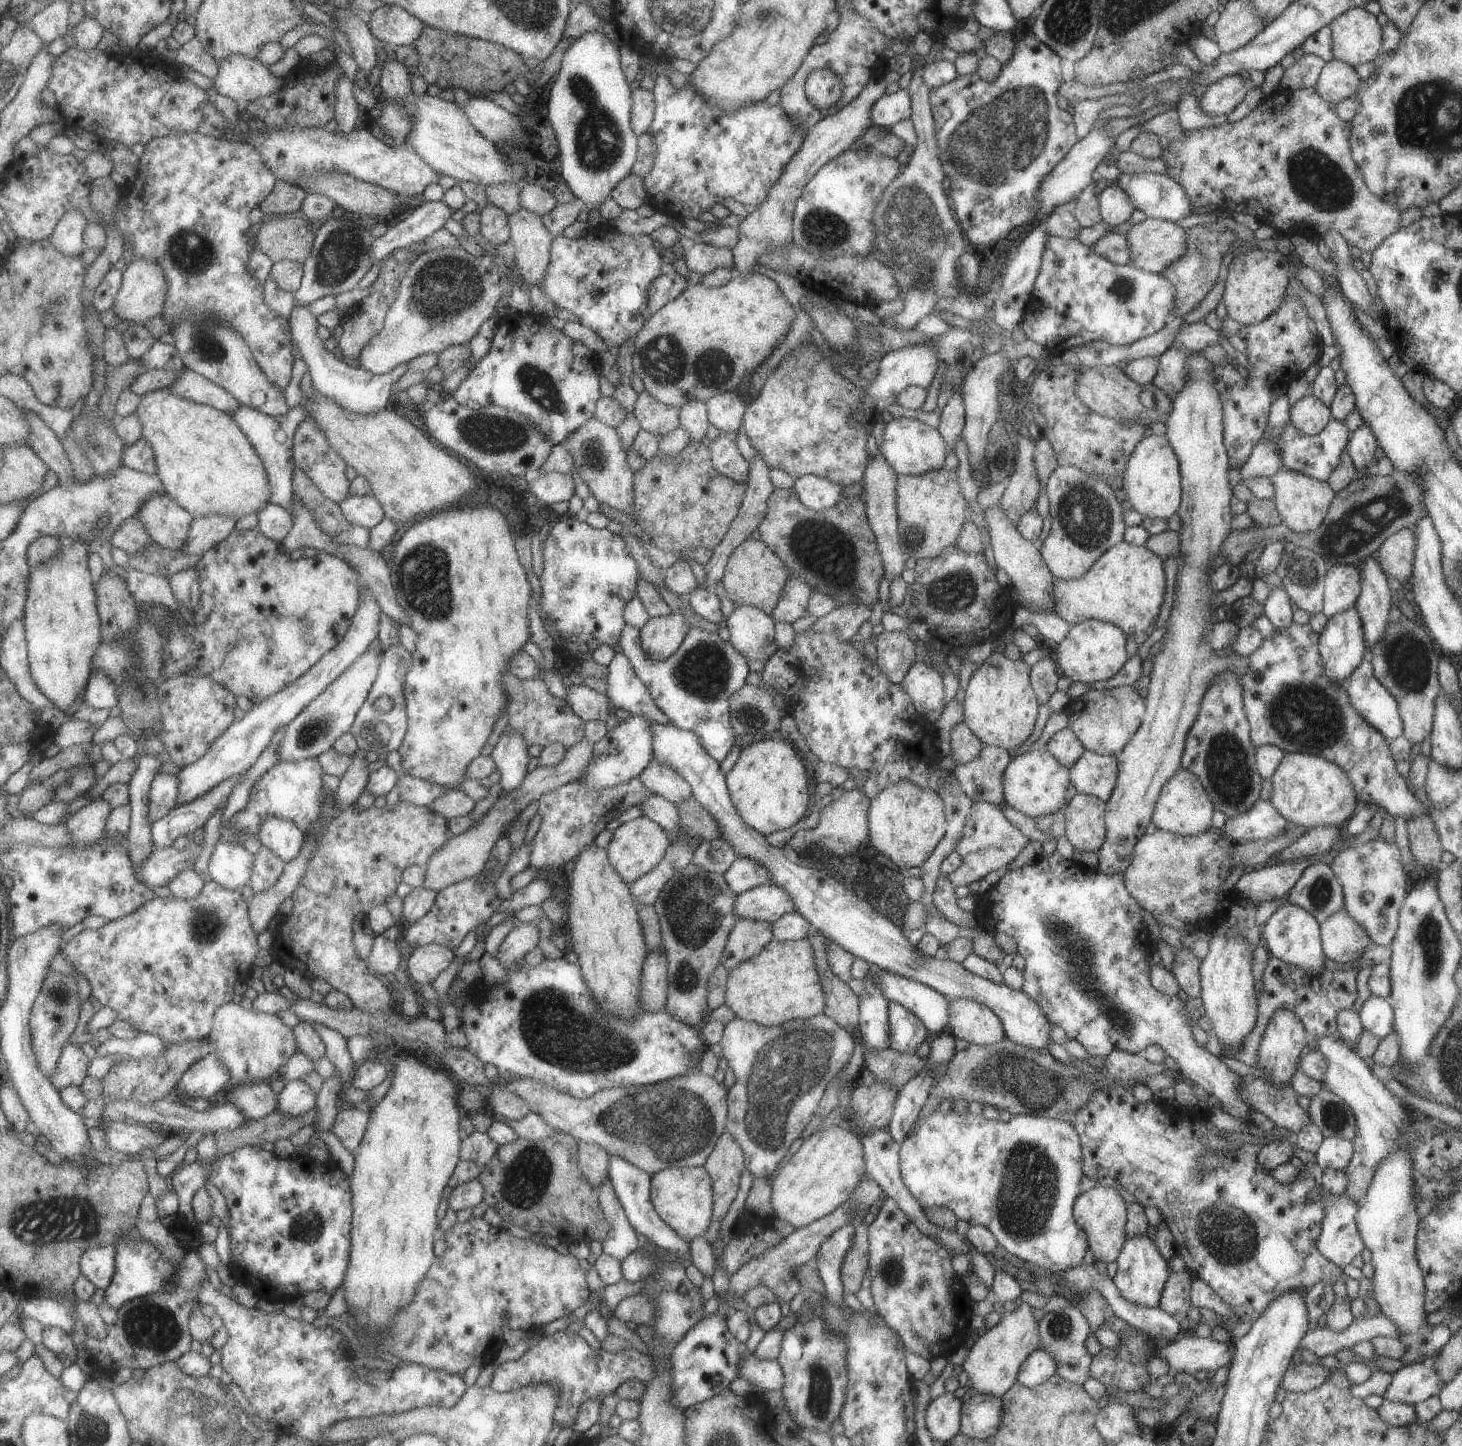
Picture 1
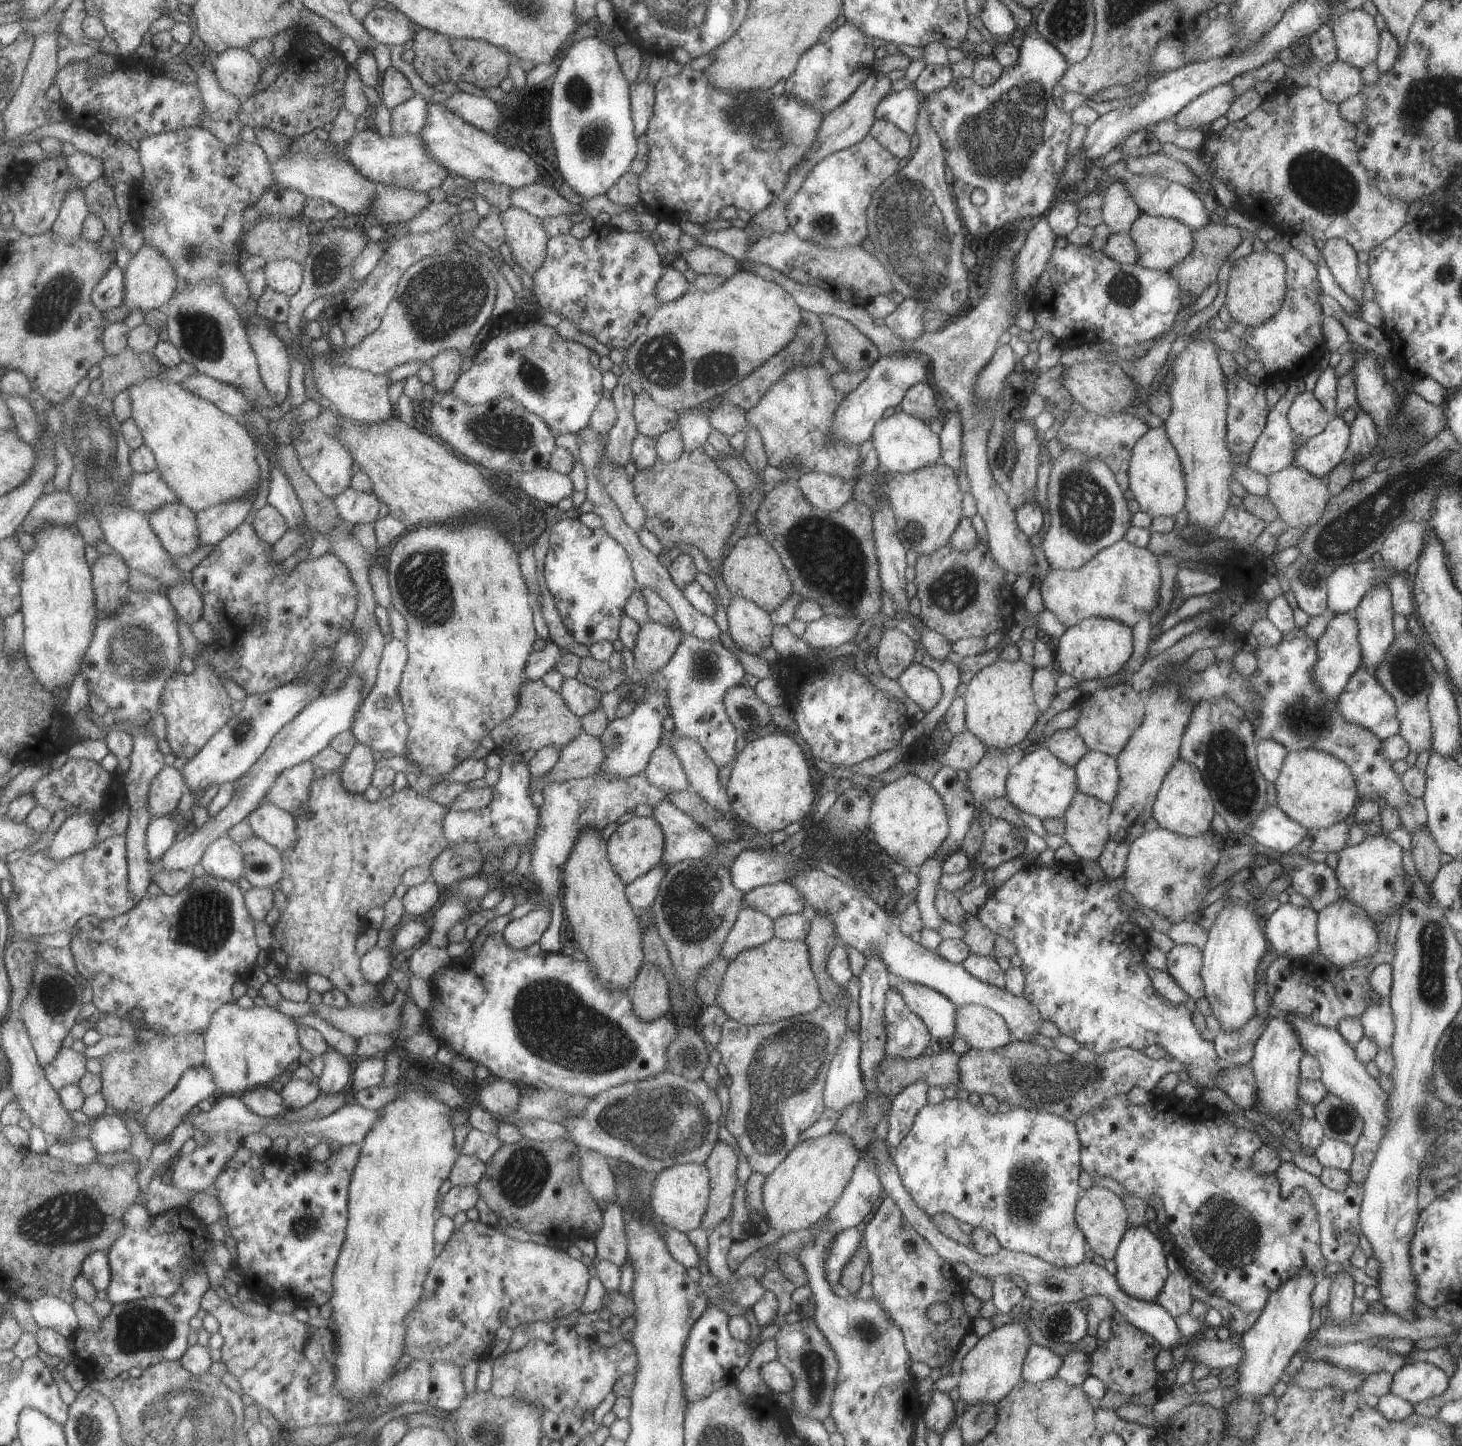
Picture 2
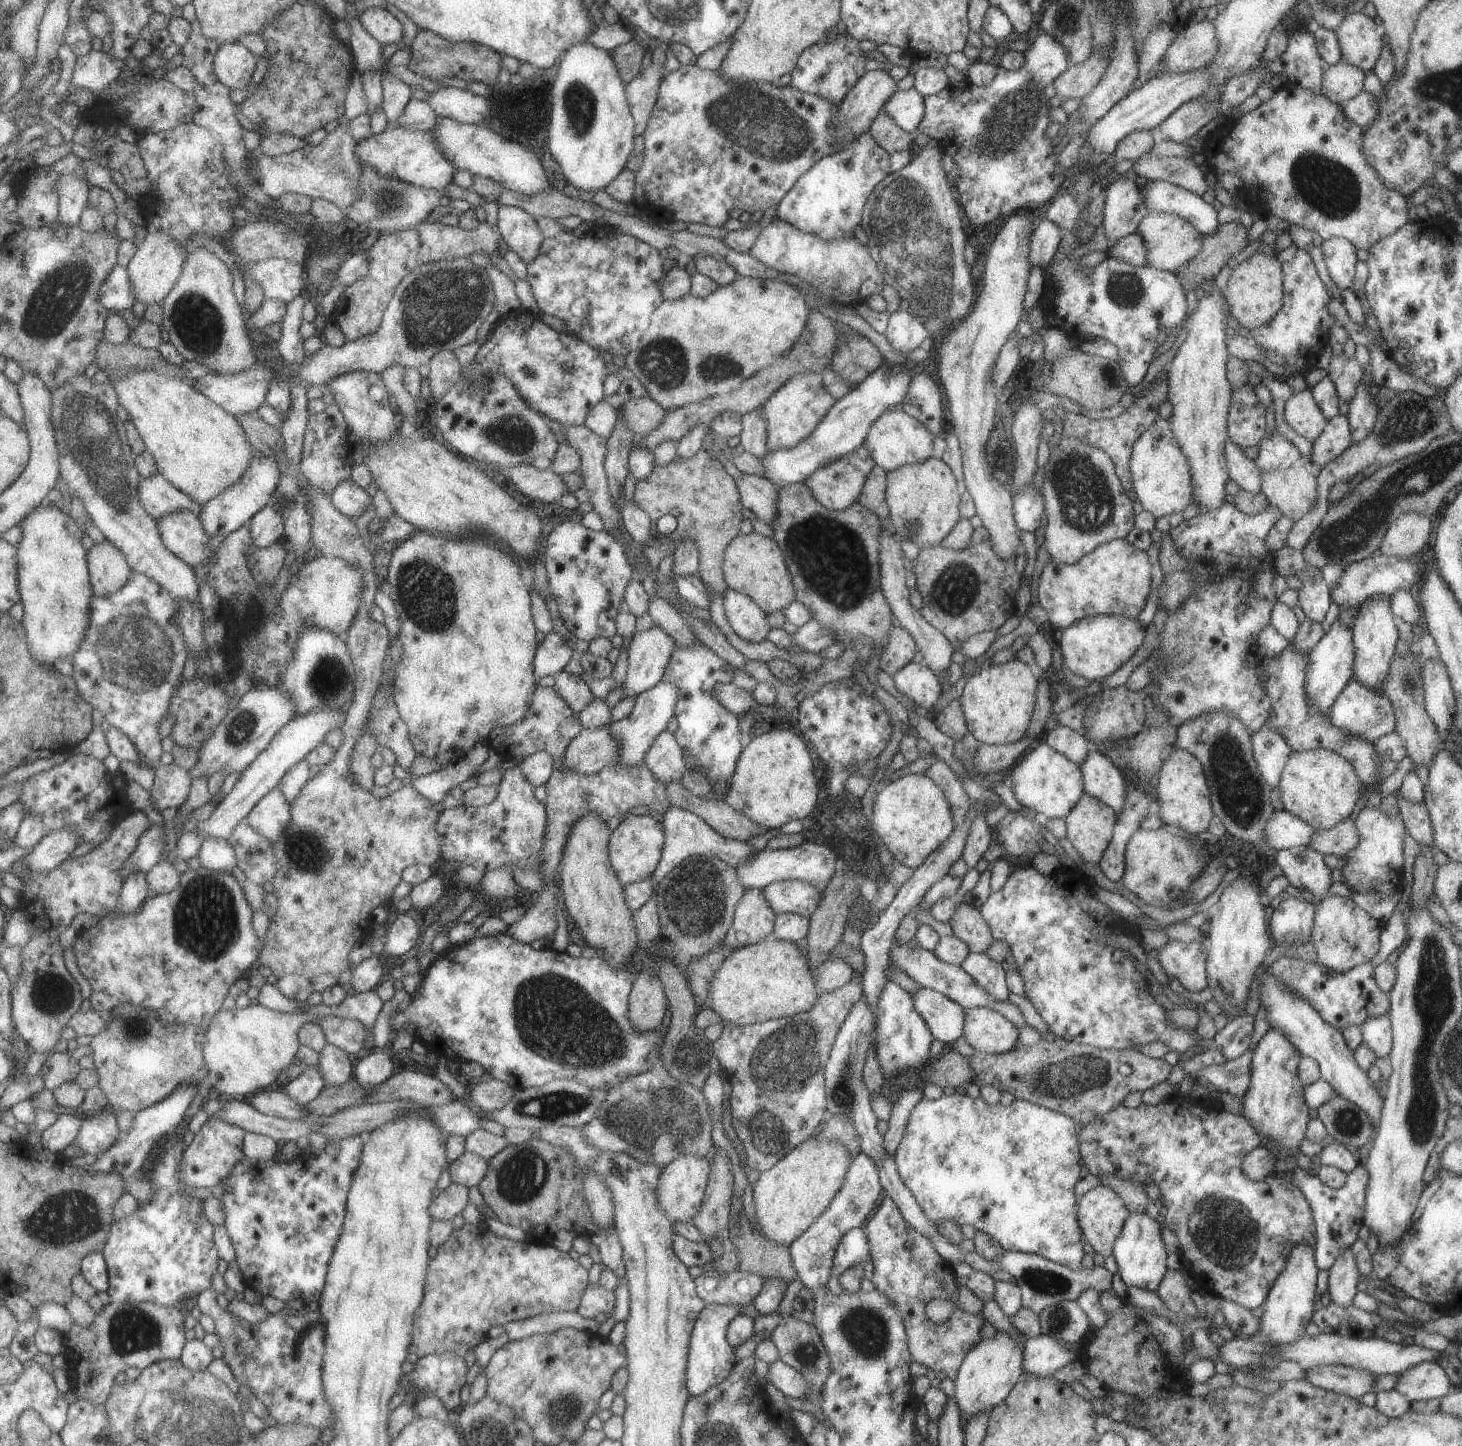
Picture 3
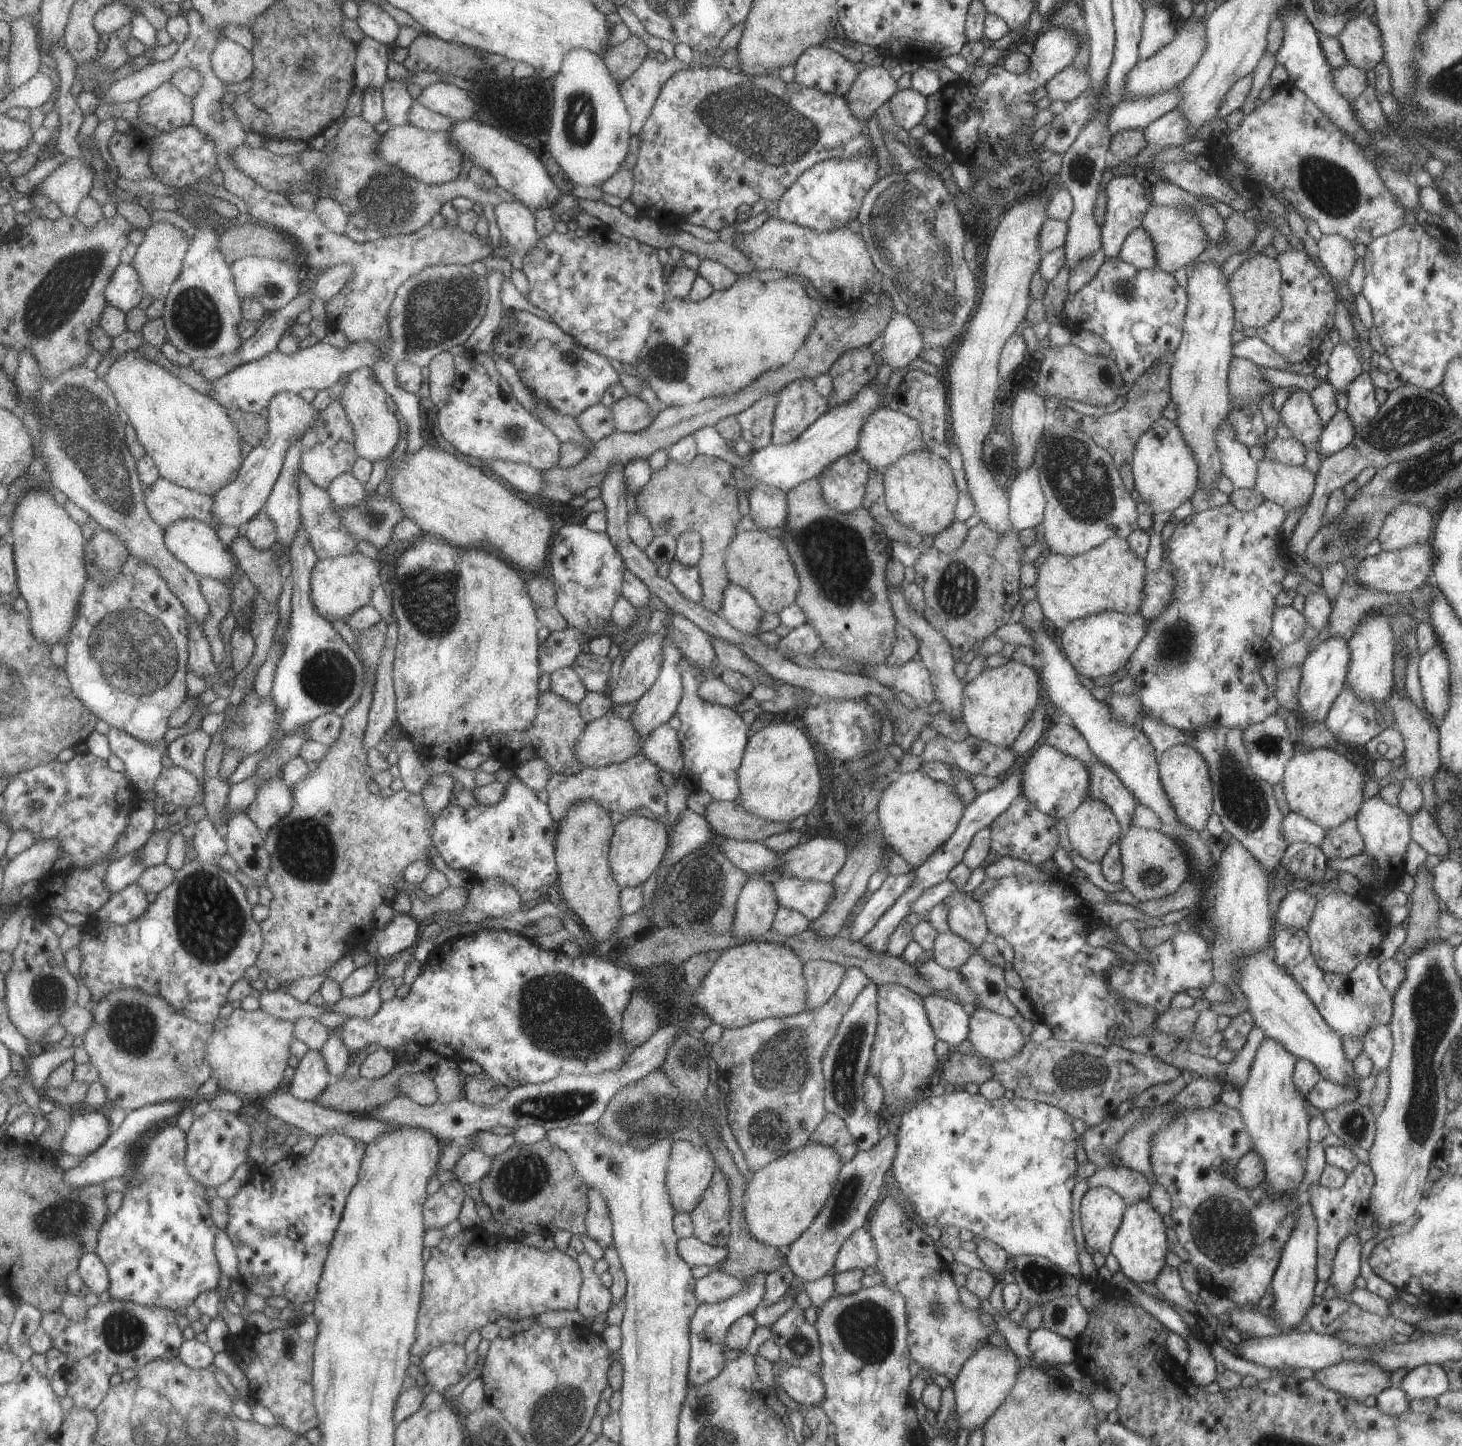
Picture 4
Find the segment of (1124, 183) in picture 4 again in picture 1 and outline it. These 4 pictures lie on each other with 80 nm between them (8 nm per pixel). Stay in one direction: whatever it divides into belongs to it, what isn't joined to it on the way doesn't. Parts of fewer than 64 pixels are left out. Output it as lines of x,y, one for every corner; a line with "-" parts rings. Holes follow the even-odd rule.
1115,184
1104,188
1097,197
1101,218
1110,227
1125,222
1135,209
1127,195

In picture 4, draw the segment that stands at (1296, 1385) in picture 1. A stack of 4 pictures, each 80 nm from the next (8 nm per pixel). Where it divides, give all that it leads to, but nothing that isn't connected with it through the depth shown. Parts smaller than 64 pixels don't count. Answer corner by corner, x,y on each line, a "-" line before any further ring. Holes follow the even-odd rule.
1341,1360
1337,1364
1315,1371
1313,1374
1315,1380
1325,1388
1355,1398
1358,1402
1364,1402
1367,1397
1374,1398
1382,1390
1391,1387
1389,1376
1389,1372
1381,1370
1379,1366
1375,1366
1371,1362
1349,1362
1349,1360

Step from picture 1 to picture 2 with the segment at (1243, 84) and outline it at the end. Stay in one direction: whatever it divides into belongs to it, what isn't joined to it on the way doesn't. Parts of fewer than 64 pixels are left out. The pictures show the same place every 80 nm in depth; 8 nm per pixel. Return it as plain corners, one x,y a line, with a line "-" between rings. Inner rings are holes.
1230,82
1214,86
1187,102
1171,119
1180,129
1195,129
1209,124
1218,116
1224,116
1230,109
1233,96

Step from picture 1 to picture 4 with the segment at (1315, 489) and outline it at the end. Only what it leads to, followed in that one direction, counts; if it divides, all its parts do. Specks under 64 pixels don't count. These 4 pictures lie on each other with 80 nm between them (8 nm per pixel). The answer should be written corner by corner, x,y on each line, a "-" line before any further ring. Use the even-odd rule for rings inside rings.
1265,458
1257,462
1254,489
1262,494
1264,499
1278,504
1286,513
1306,506
1310,501
1314,487
1314,474
1305,466
1282,465

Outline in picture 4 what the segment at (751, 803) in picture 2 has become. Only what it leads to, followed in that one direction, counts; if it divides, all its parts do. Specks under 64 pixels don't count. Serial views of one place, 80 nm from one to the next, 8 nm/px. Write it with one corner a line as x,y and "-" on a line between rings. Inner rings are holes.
771,724
766,728
755,732
746,743
740,766
737,770
738,798
735,802
752,816
771,823
789,824
797,816
807,815
813,808
819,792
819,771
815,762
815,746
811,738
793,726
793,724

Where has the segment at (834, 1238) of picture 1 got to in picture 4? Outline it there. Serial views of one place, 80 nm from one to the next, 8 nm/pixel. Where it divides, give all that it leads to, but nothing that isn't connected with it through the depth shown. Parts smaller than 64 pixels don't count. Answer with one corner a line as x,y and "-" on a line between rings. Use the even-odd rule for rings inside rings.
862,1227
845,1238
839,1251
834,1256
833,1268
836,1273
867,1267
874,1267
877,1262
877,1250
873,1240

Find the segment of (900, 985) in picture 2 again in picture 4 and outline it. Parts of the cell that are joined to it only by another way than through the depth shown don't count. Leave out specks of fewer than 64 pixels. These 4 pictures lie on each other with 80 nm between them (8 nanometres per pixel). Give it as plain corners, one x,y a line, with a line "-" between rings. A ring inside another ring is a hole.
936,992
921,998
936,1040
946,1042
950,1049
954,1049
967,1038
969,1015
959,1001
953,1002

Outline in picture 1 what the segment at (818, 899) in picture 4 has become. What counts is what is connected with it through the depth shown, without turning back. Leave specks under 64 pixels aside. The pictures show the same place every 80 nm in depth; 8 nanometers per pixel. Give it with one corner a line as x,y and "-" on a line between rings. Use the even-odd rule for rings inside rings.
769,882
739,893
733,905
736,920
745,919
769,924
775,922
782,914
793,910
794,904
789,895

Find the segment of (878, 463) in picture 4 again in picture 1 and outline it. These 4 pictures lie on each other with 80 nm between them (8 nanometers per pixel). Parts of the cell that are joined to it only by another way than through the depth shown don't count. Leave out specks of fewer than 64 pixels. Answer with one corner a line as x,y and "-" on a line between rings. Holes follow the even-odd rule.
901,417
887,424
878,424
875,433
879,451
897,475
920,475
943,468
948,448
938,429
930,427
923,421

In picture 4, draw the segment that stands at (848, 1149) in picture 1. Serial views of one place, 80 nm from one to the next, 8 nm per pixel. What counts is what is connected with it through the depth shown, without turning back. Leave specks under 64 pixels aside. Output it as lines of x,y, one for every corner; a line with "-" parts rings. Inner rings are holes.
808,1142
763,1168
755,1170
746,1182
743,1220
749,1234
771,1248
790,1246
809,1226
825,1204
842,1166
835,1150

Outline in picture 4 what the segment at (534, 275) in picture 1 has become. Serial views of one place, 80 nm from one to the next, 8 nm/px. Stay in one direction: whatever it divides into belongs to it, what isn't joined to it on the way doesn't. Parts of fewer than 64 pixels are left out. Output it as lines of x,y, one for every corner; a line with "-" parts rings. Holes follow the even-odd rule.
502,202
494,206
494,217
496,225
500,230
500,238
504,239
506,245
512,246
513,251
528,253
539,238
534,227
534,218
532,211
519,202
506,203

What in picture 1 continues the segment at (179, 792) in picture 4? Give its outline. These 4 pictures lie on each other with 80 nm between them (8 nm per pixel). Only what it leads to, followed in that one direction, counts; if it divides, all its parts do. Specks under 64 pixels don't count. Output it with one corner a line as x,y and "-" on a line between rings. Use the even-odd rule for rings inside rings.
158,774
150,792
150,823
154,825
159,819
167,816
178,804
180,779
168,774

